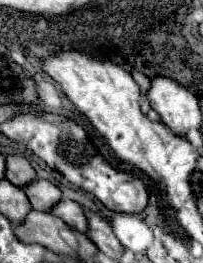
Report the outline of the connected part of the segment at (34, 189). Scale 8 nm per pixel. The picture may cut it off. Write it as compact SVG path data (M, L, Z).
M41 178L29 182L29 186L23 188L23 192L27 194L31 208L41 210L41 212L49 212L51 206L55 202L59 202L61 196L63 196L61 190L55 184L51 184L49 180L41 180Z

